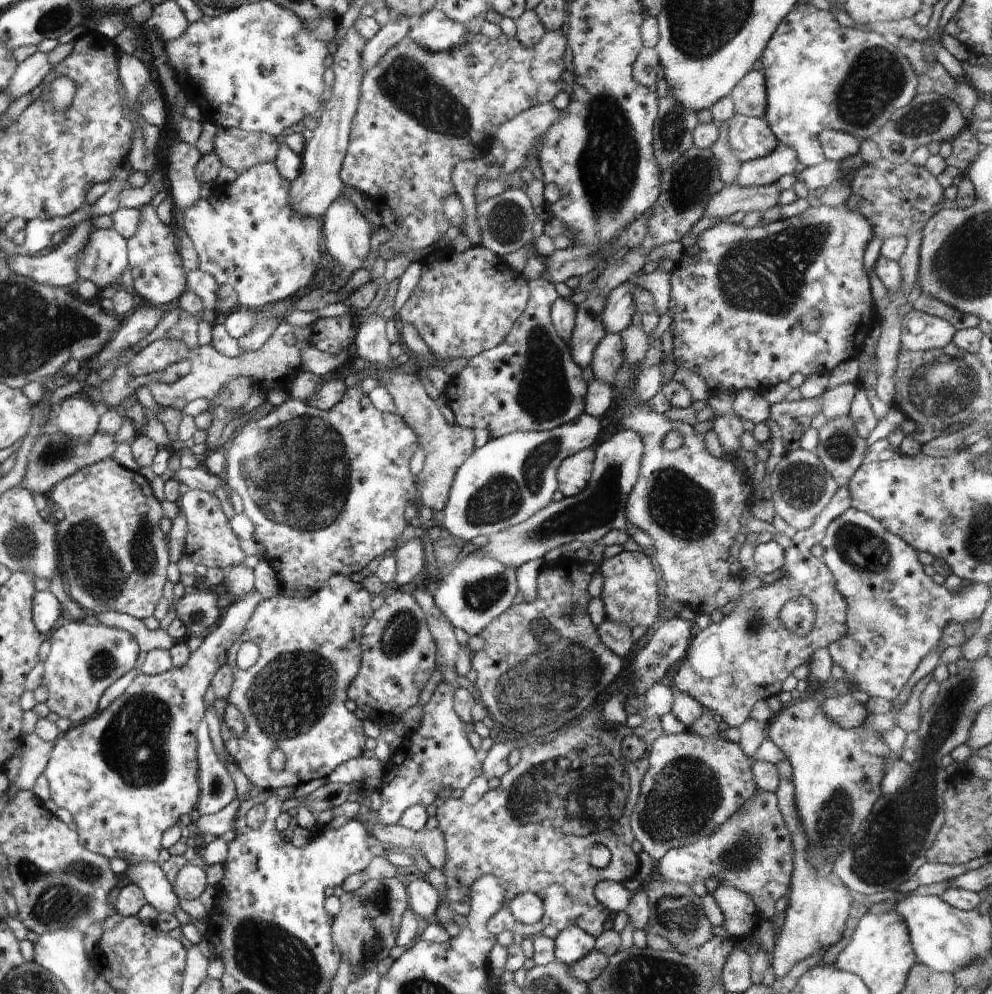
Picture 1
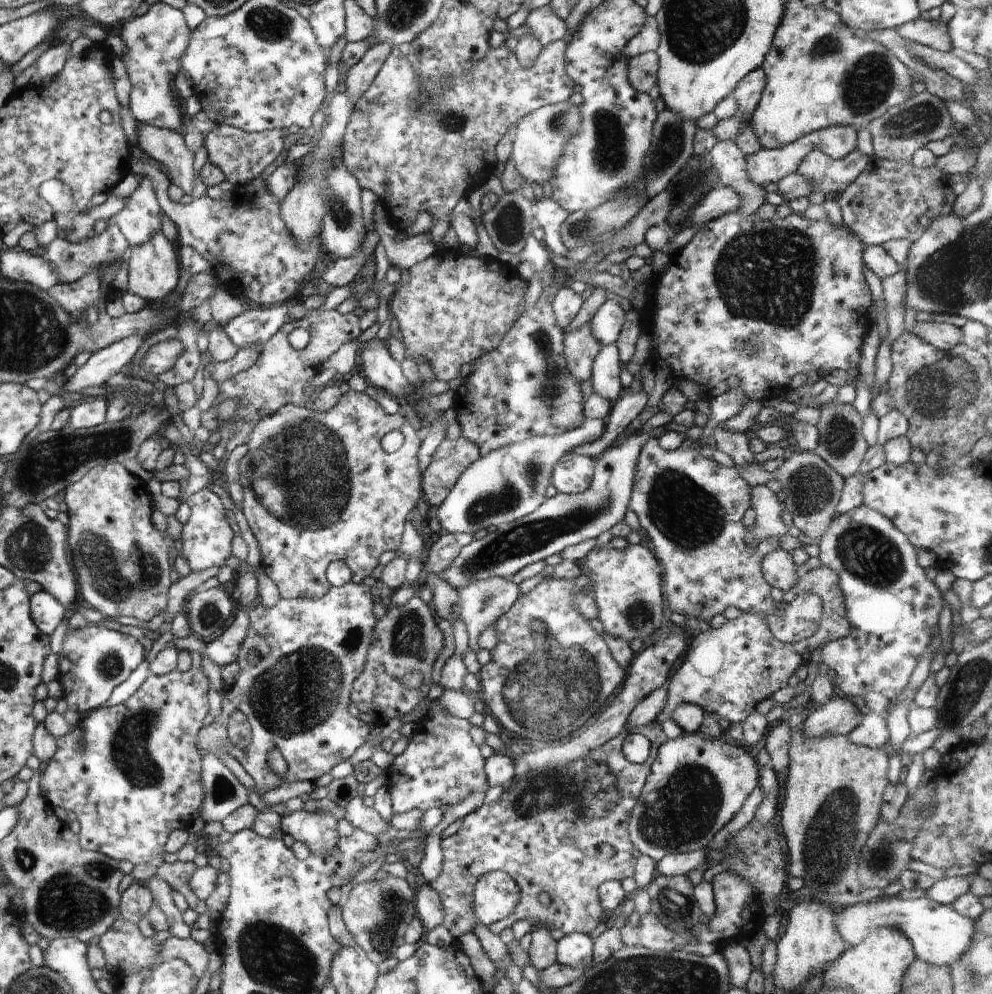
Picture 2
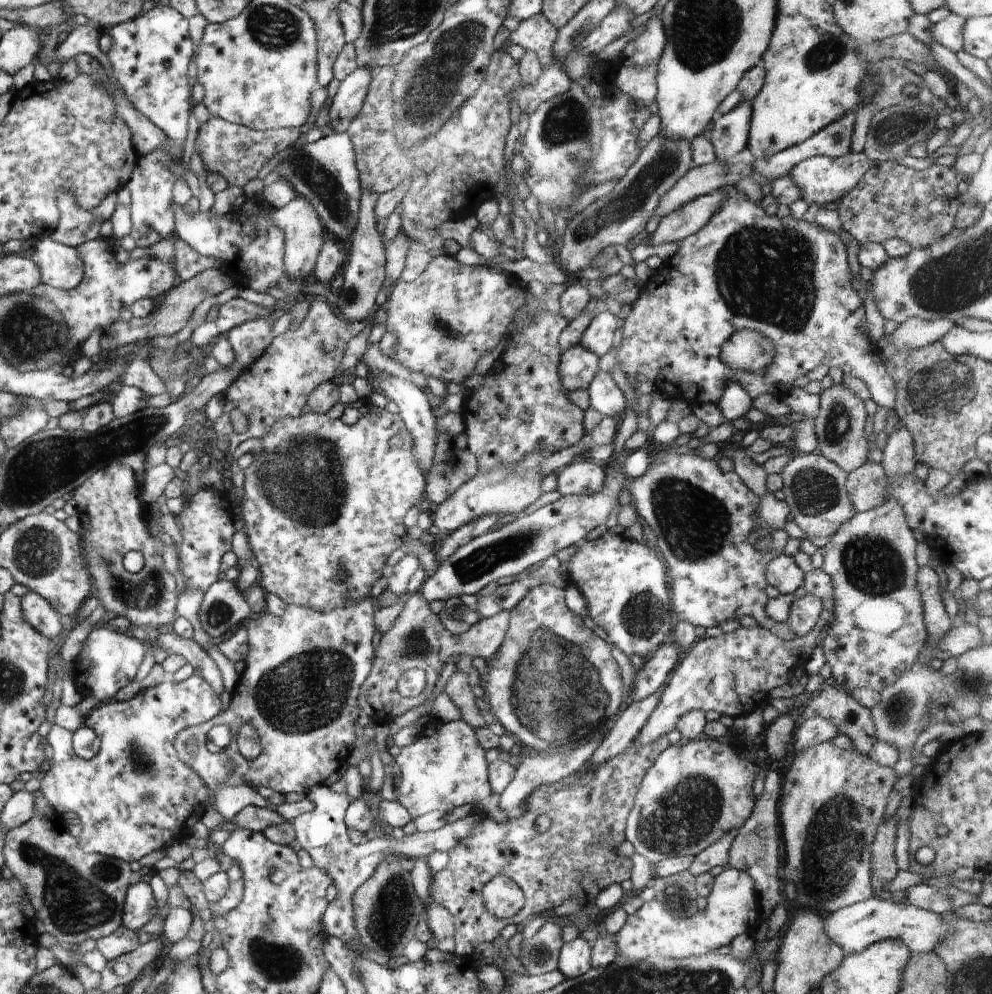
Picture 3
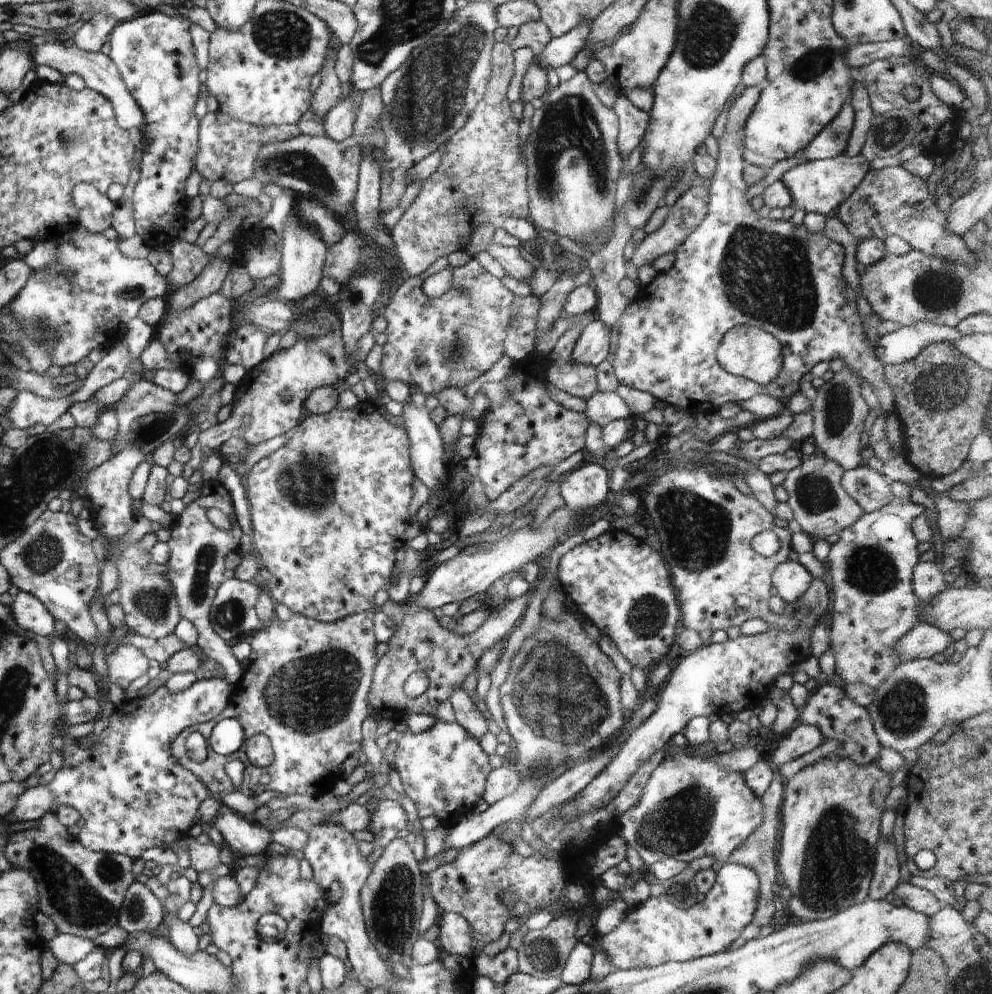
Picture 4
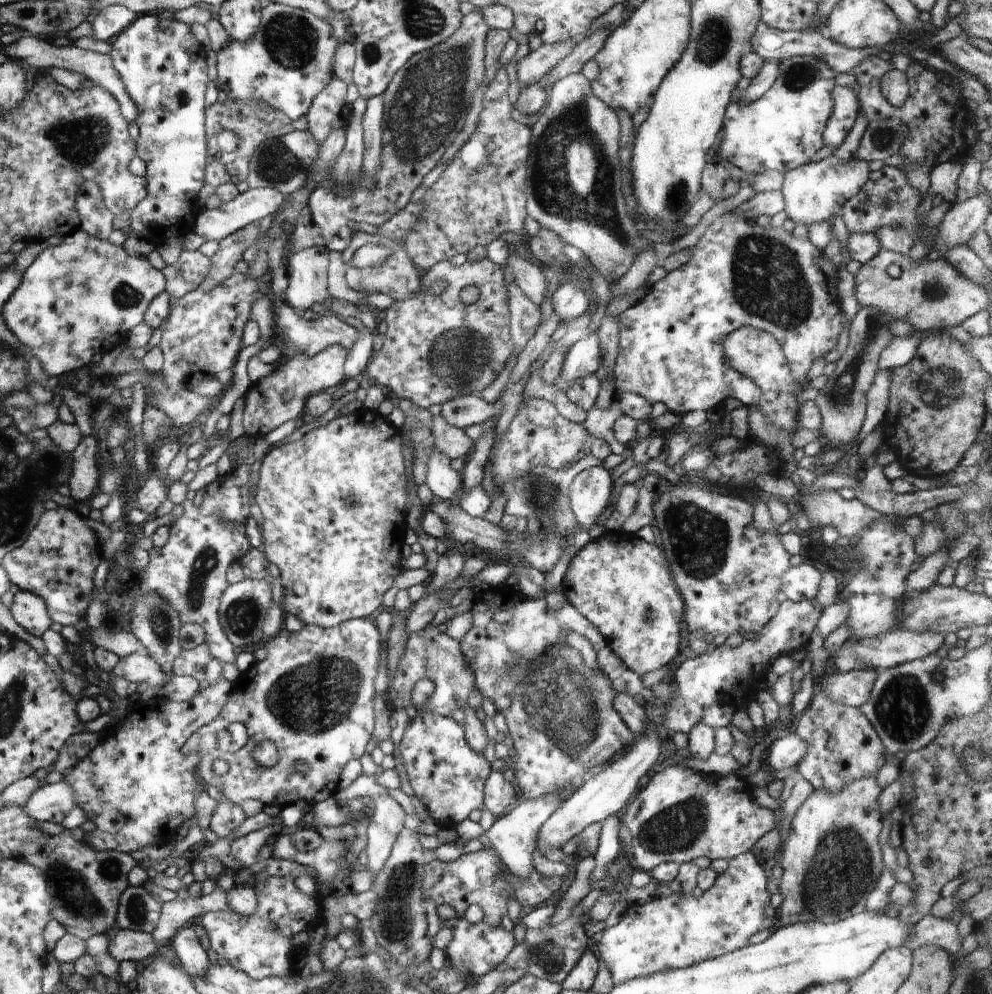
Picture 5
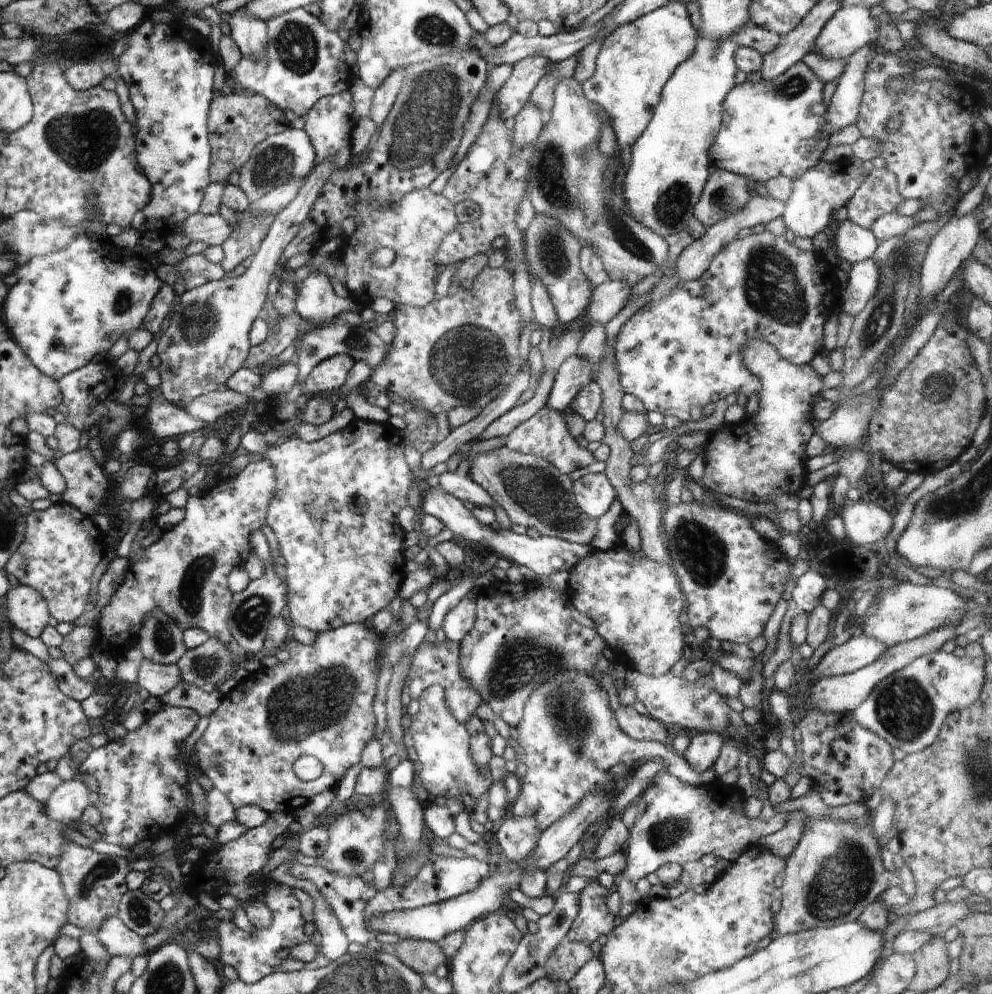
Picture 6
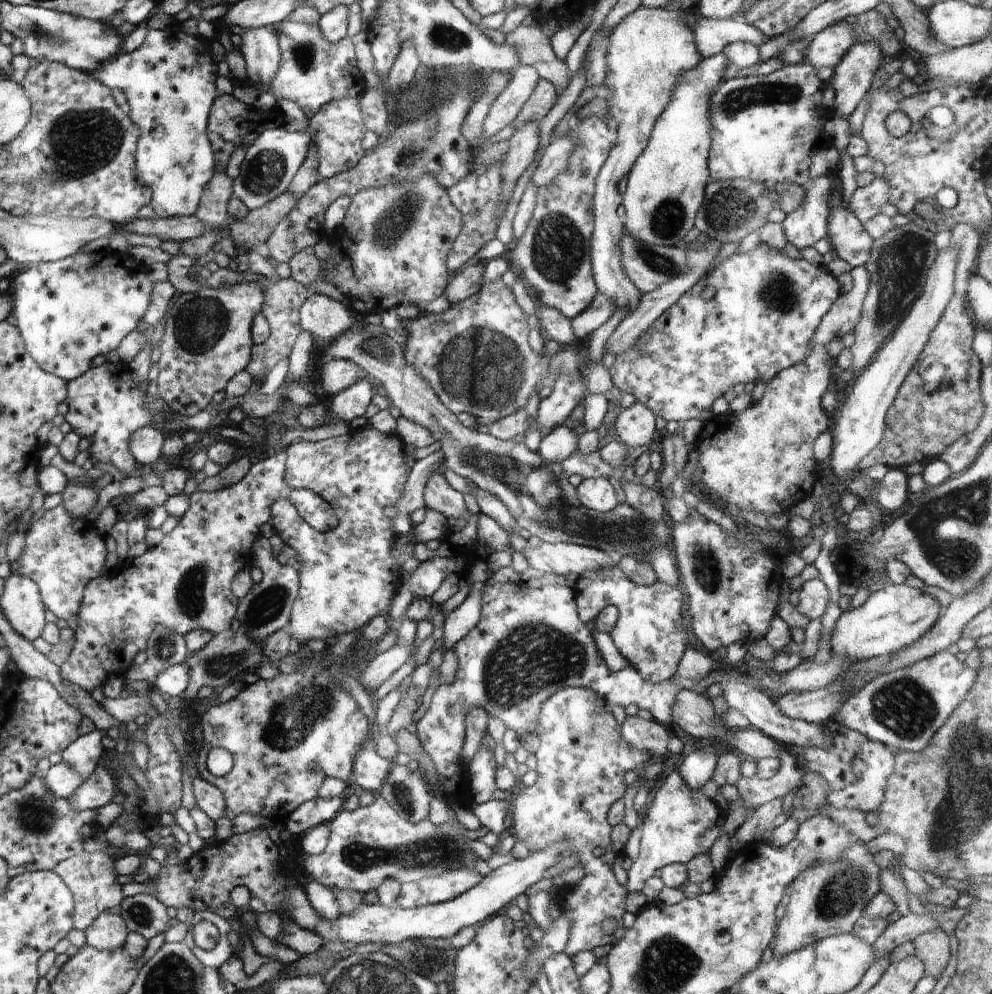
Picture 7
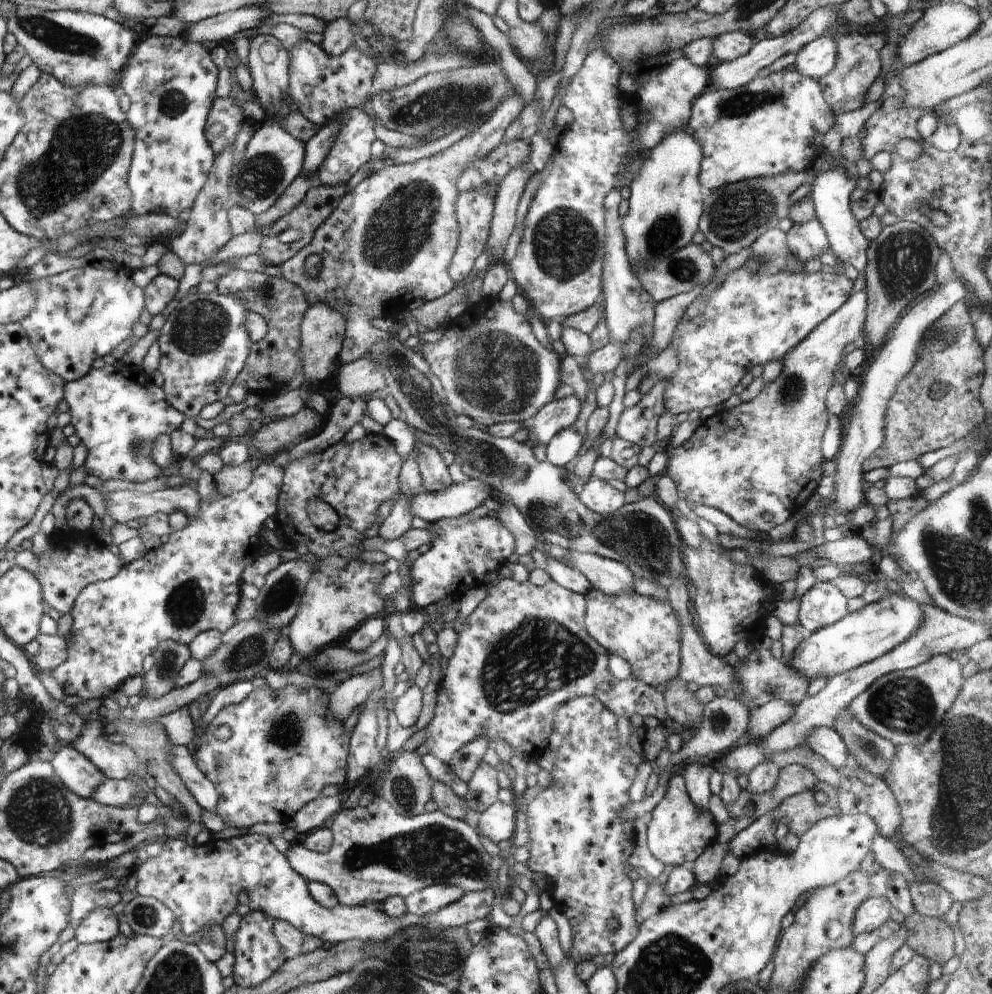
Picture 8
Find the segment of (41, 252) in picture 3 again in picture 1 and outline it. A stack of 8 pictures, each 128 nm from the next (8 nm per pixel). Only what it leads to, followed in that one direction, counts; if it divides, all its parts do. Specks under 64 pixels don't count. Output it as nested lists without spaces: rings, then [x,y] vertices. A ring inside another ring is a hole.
[[[97,229],[79,254],[78,278],[91,280],[101,291],[120,285],[122,272],[128,266],[127,239],[114,229]]]

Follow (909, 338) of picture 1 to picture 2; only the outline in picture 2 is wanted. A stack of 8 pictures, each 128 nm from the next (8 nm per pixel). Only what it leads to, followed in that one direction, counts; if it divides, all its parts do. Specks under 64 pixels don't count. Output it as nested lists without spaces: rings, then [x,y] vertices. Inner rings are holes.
[[[926,316],[918,318],[910,333],[944,352],[952,350],[963,342],[963,332],[960,327],[948,323],[935,323]]]

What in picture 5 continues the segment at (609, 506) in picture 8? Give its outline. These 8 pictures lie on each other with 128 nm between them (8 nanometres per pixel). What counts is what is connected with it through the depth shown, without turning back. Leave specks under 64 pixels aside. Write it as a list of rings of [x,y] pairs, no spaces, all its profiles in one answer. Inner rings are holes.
[[[603,467],[580,472],[568,488],[570,508],[576,522],[588,530],[610,505],[612,492],[611,473]]]

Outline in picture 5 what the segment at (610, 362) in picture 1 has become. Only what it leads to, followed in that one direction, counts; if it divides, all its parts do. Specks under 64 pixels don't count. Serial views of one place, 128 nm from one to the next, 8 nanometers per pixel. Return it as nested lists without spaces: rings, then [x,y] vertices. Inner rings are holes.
[[[617,399],[610,404],[607,409],[599,409],[597,406],[592,406],[588,410],[586,420],[583,426],[586,428],[588,435],[593,438],[602,438],[612,444],[614,450],[619,449],[616,442],[614,442],[614,422],[622,416],[622,412],[617,404]]]

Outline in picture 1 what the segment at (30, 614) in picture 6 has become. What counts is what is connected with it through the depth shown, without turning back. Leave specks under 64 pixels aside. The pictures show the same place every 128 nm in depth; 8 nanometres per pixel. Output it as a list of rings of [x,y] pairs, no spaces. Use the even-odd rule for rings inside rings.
[[[36,591],[32,612],[35,626],[44,634],[52,634],[52,631],[61,622],[61,612],[64,608],[56,596],[50,591]]]

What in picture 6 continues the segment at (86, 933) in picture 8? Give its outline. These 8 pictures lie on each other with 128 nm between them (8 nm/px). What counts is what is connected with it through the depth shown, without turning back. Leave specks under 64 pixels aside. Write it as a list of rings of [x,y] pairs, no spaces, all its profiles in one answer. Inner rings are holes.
[[[117,917],[108,918],[103,928],[95,932],[100,944],[108,950],[110,957],[134,959],[145,954],[144,940],[129,930]]]

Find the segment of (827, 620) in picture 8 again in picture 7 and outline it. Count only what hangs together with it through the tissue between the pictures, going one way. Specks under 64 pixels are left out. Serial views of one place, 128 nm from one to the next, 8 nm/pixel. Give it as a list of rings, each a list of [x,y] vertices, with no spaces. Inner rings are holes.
[[[814,578],[805,581],[800,587],[802,589],[798,589],[797,612],[804,614],[808,620],[821,618],[827,610],[829,601],[829,591],[824,582],[821,579]]]

